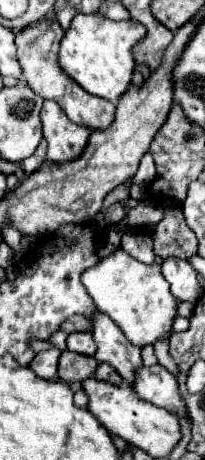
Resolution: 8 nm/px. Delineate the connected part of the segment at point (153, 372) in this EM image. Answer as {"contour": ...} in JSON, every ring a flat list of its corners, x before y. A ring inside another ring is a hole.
{"contour":[[151,365,151,367,139,367,135,371,133,379,133,391,145,399,155,403,157,407,163,407,167,411,185,411,185,403,177,389,177,379,163,367,163,365]]}

